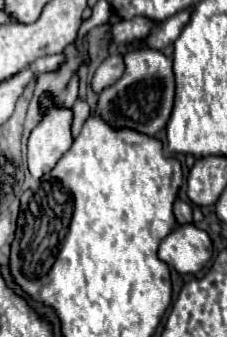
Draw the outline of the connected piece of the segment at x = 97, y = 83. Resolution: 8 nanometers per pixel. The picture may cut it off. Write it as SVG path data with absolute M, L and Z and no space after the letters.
M111 54L103 60L93 76L93 90L103 92L107 86L113 86L125 74L125 60L123 54Z

